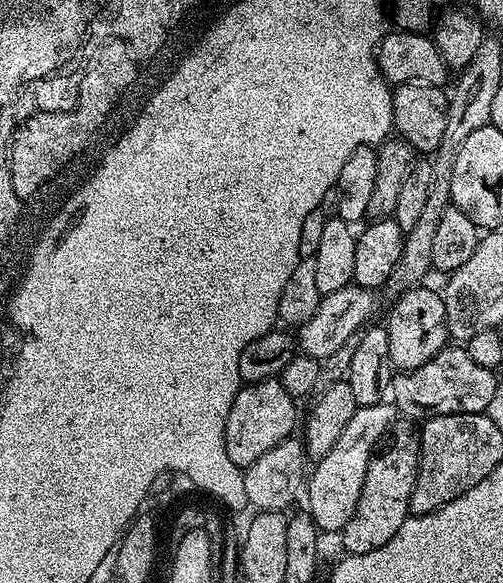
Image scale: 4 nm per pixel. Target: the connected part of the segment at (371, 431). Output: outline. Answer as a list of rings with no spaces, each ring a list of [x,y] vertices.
[[[383,402],[380,404],[364,404],[352,414],[352,422],[344,426],[344,434],[340,434],[336,446],[324,454],[324,458],[313,465],[308,476],[308,492],[310,488],[310,512],[309,519],[316,522],[319,533],[334,532],[341,533],[342,528],[352,518],[356,510],[356,502],[360,502],[360,490],[364,490],[364,474],[368,474],[370,459],[374,457],[376,449],[383,443],[384,437],[390,430],[391,424],[396,420],[396,408],[393,403]]]

